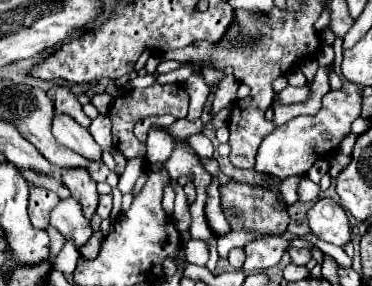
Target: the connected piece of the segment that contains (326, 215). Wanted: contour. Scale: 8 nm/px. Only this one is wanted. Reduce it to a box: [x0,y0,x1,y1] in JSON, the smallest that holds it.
[308,198,350,246]

